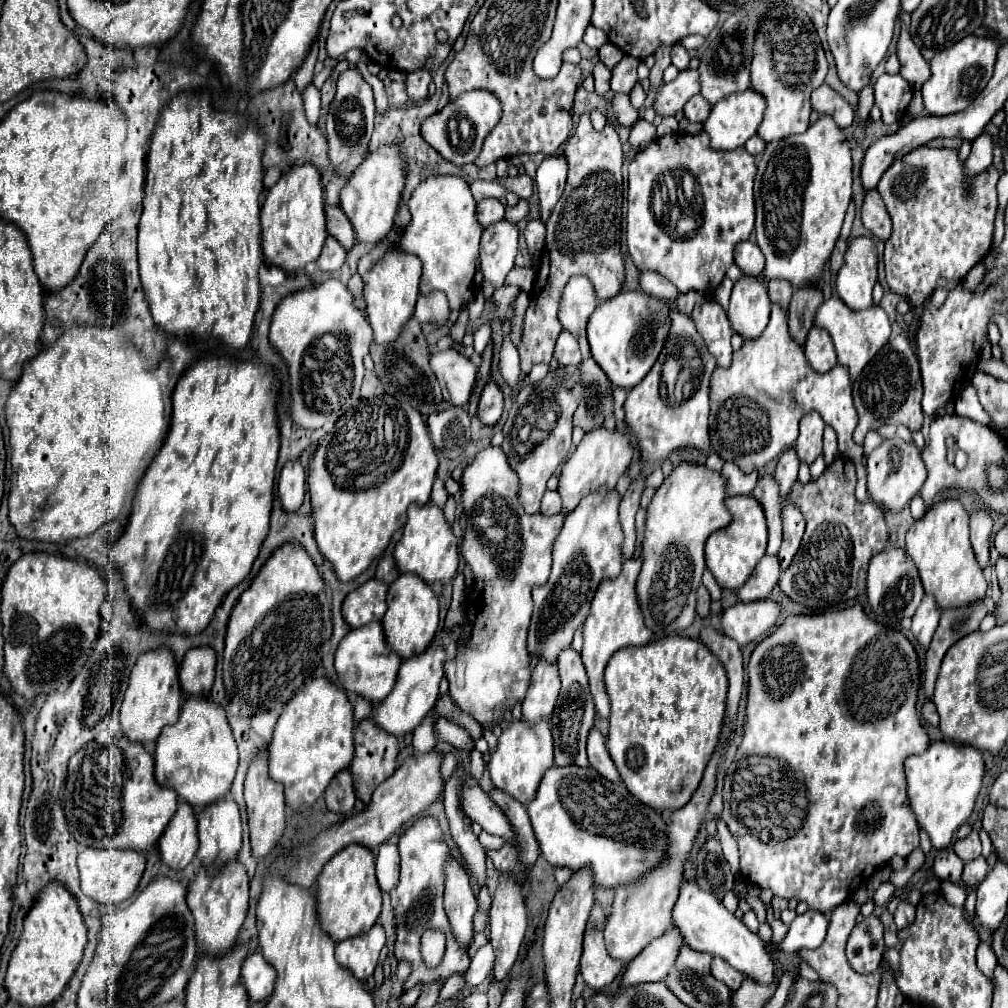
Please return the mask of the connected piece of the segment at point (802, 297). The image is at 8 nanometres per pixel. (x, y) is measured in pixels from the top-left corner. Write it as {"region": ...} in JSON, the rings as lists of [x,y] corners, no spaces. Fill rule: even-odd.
{"region":[[[807,285],[807,289],[793,289],[789,305],[789,331],[803,345],[809,329],[815,323],[815,313],[823,303],[823,293],[817,287]]]}

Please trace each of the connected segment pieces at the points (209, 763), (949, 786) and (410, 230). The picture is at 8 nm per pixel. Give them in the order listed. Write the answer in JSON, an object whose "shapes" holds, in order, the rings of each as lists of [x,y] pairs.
{"shapes":[[[[187,697],[187,701],[183,703],[183,709],[179,713],[179,721],[173,725],[167,725],[167,729],[163,729],[163,733],[157,737],[155,779],[161,785],[175,789],[177,795],[183,801],[187,801],[191,807],[201,809],[217,799],[223,799],[229,793],[235,771],[237,771],[237,759],[239,759],[237,757],[237,743],[233,739],[233,733],[227,723],[223,707],[213,699],[203,701],[203,697]]],[[[951,739],[935,741],[921,755],[911,755],[905,759],[905,775],[909,803],[919,827],[929,833],[935,849],[947,847],[955,831],[971,817],[979,797],[985,779],[985,761],[981,751],[959,745]]],[[[439,175],[425,179],[409,201],[411,225],[402,230],[401,251],[417,255],[423,263],[421,293],[443,291],[451,309],[461,309],[473,299],[475,275],[479,269],[479,241],[483,227],[475,213],[477,203],[469,191],[469,183],[455,175]]]]}

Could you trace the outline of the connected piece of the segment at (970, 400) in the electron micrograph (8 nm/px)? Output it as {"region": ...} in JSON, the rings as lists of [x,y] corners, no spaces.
{"region":[[[967,387],[967,389],[963,389],[963,393],[959,393],[959,397],[955,401],[955,413],[959,417],[967,417],[967,419],[973,419],[979,423],[989,423],[989,417],[983,411],[973,387]]]}

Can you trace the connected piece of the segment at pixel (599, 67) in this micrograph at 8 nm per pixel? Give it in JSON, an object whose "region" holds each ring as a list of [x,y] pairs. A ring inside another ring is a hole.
{"region":[[[599,61],[593,69],[593,79],[595,79],[595,93],[603,95],[609,91],[609,79],[611,79],[611,71]]]}

